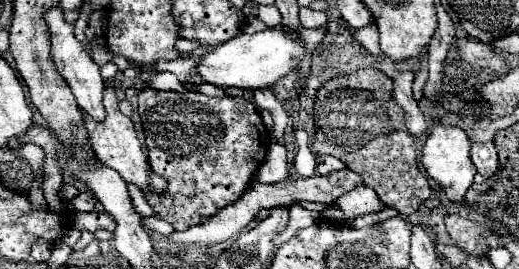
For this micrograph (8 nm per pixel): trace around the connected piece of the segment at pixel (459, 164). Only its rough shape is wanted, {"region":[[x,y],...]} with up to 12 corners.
{"region":[[435,121],[423,167],[461,205],[475,177],[471,141]]}

